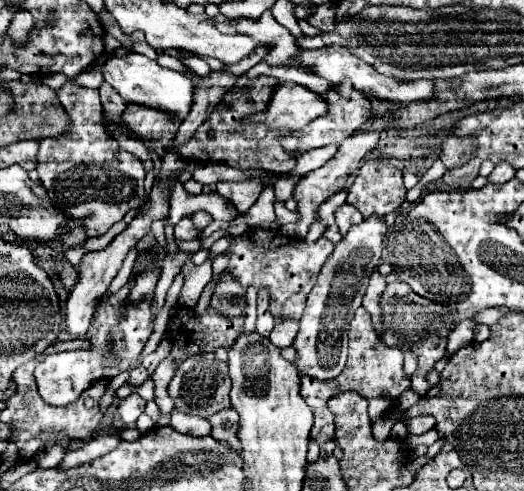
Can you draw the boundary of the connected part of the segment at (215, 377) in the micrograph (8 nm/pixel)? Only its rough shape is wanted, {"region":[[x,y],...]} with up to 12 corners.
{"region":[[190,356],[168,386],[178,410],[230,408],[228,364]]}

